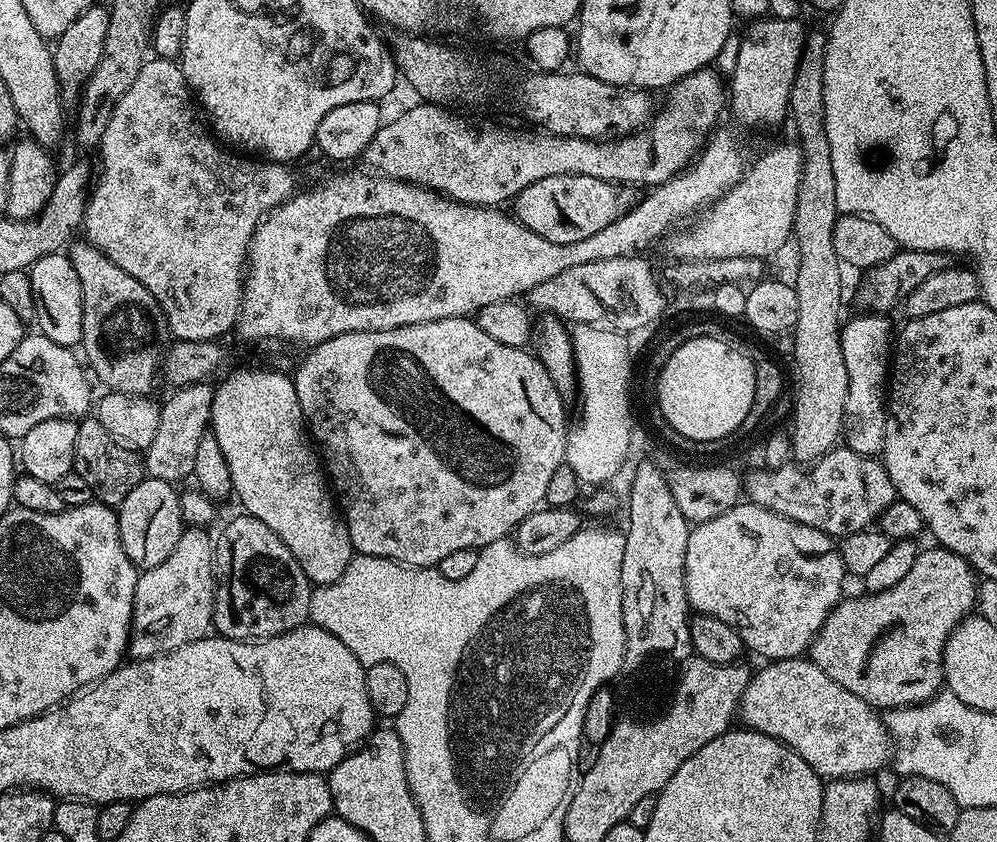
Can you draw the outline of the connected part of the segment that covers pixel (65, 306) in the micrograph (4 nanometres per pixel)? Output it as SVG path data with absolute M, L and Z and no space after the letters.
M63 251L51 252L38 258L28 272L30 285L33 287L34 302L36 303L35 327L39 335L50 338L50 342L58 342L63 348L75 349L83 341L82 334L82 282L78 282L78 273L70 258Z

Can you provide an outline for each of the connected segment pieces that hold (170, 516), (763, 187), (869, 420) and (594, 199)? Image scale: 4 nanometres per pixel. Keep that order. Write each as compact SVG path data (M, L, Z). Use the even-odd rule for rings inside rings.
M145 478L118 505L116 517L122 550L126 550L126 558L130 558L138 570L156 567L170 558L171 552L178 545L181 532L186 528L184 516L180 513L181 493L175 490L171 483Z
M799 143L780 144L747 165L744 177L725 196L699 213L689 232L667 237L673 261L701 261L726 258L770 258L793 239L794 206L802 176ZM697 223L697 224L696 224ZM696 224L696 225L695 225Z
M866 312L858 317L843 323L840 333L840 345L846 361L848 376L846 406L844 407L844 431L842 438L845 447L854 450L863 456L879 455L884 448L885 410L887 408L887 377L890 372L892 353L892 333L890 324L885 315Z
M555 176L542 178L526 190L515 196L514 215L520 223L534 230L534 234L542 234L550 242L569 244L582 242L582 238L590 238L590 234L598 234L598 230L606 230L610 222L622 218L637 203L631 187L613 184L611 180L602 178L586 178L585 176Z

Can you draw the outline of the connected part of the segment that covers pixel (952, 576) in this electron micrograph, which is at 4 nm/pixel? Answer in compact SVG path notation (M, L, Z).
M931 547L925 552L924 549L917 551L914 566L910 566L910 574L906 574L906 578L902 578L902 582L898 582L898 586L894 586L890 590L863 594L864 596L852 596L849 600L847 597L841 599L839 604L834 604L832 613L824 619L823 626L817 631L816 637L812 639L810 659L816 663L818 670L830 674L830 678L834 678L834 682L838 682L838 686L846 686L846 690L850 690L850 694L858 694L858 698L862 698L862 702L866 702L874 709L909 708L915 704L926 702L931 696L935 696L937 692L941 691L944 684L944 647L946 642L952 631L976 608L977 573L973 572L971 566L949 548Z

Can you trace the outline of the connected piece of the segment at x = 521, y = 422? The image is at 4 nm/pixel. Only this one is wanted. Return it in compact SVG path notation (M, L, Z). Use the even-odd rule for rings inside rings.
M455 316L381 332L338 334L309 352L312 353L294 371L296 393L305 425L322 457L331 491L348 526L353 553L398 560L410 568L435 568L451 552L467 548L479 550L503 541L507 532L508 535L515 533L519 524L544 504L546 485L554 470L564 463L570 420L564 417L565 397L554 386L539 356L527 347L502 346L502 342L490 338L486 330L477 326L475 319Z

